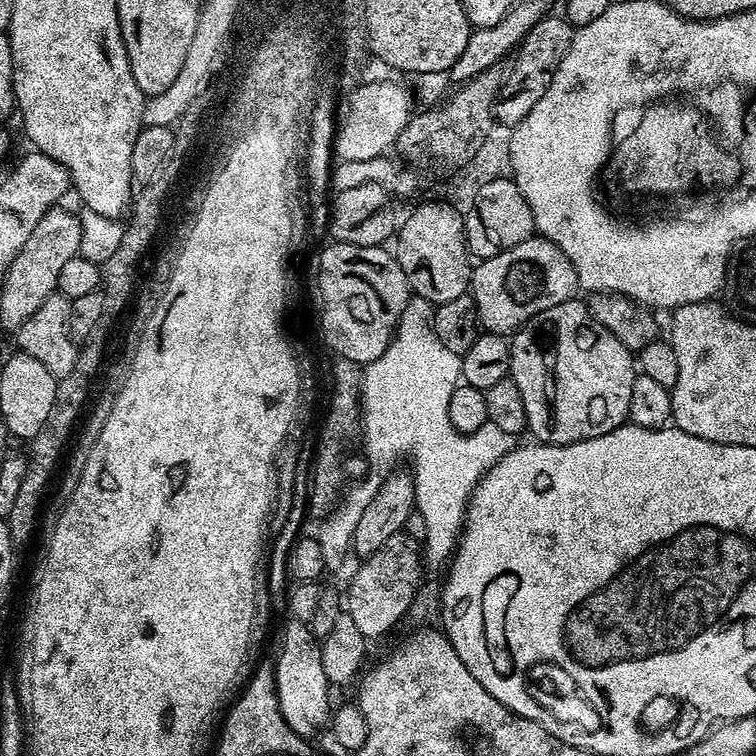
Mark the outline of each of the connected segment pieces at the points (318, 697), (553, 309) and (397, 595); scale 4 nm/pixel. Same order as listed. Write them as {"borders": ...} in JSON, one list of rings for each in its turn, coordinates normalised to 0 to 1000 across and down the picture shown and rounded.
{"borders":[[[[382,819],[376,831],[376,843],[370,847],[370,864],[362,868],[365,881],[365,911],[368,913],[368,934],[373,939],[373,950],[389,966],[389,971],[403,976],[413,972],[437,952],[434,937],[434,914],[437,906],[431,897],[431,886],[426,886],[426,865],[423,852],[413,840],[409,827],[401,820]]],[[[758,394],[717,410],[676,446],[675,459],[675,501],[685,511],[685,521],[690,521],[690,537],[696,537],[697,570],[705,571],[713,586],[758,587],[791,579],[831,556],[833,516],[844,496],[837,467],[786,422],[771,396]]],[[[528,704],[511,716],[505,728],[495,728],[495,733],[480,737],[478,746],[481,747],[466,762],[460,791],[458,786],[458,812],[468,817],[468,824],[474,827],[474,833],[479,833],[481,843],[508,841],[540,813],[540,804],[558,770],[558,725],[548,712]]]]}

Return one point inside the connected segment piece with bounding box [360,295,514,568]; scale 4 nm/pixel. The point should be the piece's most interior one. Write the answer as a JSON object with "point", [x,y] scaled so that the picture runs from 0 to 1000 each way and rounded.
{"point":[534,522]}

